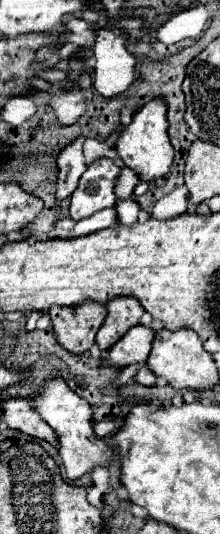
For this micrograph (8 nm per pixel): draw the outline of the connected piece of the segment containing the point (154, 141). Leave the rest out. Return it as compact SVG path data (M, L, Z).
M160 96L152 98L132 116L132 122L118 132L114 150L118 152L118 156L124 160L128 168L136 170L140 180L152 182L170 170L174 160L174 150L172 150L172 144L168 142L168 120L166 120L164 98Z

